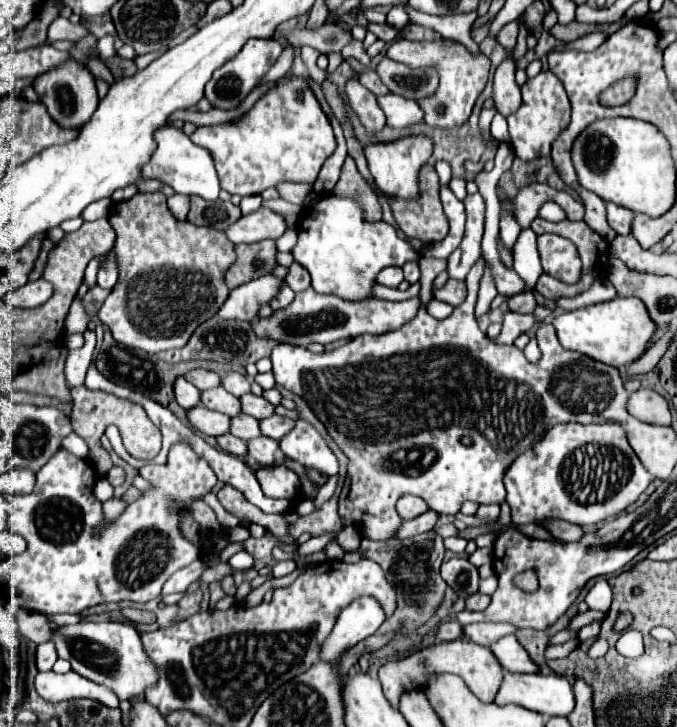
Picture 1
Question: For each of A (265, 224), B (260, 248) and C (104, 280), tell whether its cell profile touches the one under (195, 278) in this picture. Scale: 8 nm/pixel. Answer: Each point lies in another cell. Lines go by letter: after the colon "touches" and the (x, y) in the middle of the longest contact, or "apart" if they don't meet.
A: touches (229, 238)
B: touches (229, 268)
C: touches (118, 267)

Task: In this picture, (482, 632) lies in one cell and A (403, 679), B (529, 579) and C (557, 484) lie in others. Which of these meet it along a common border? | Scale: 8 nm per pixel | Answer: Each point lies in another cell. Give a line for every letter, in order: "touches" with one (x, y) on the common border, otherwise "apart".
A: touches (475, 642)
B: apart
C: apart

